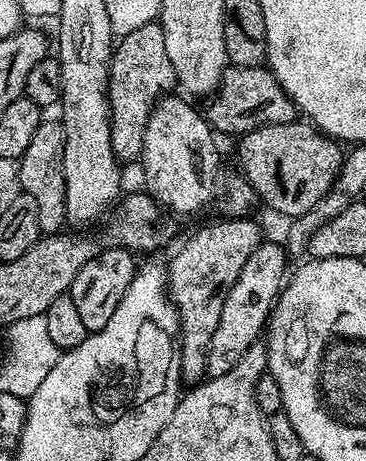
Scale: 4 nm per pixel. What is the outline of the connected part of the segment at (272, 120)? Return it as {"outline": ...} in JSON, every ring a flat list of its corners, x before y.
{"outline":[[229,65,218,84,216,93,211,95,207,102,208,124,213,131,219,132,221,135,223,135,222,133,234,133,233,135,235,135,237,132,256,130,260,126,269,126,270,124,286,124,295,122,298,118,297,108,290,100,290,96,286,96,282,84,278,84,272,71,263,65]]}

